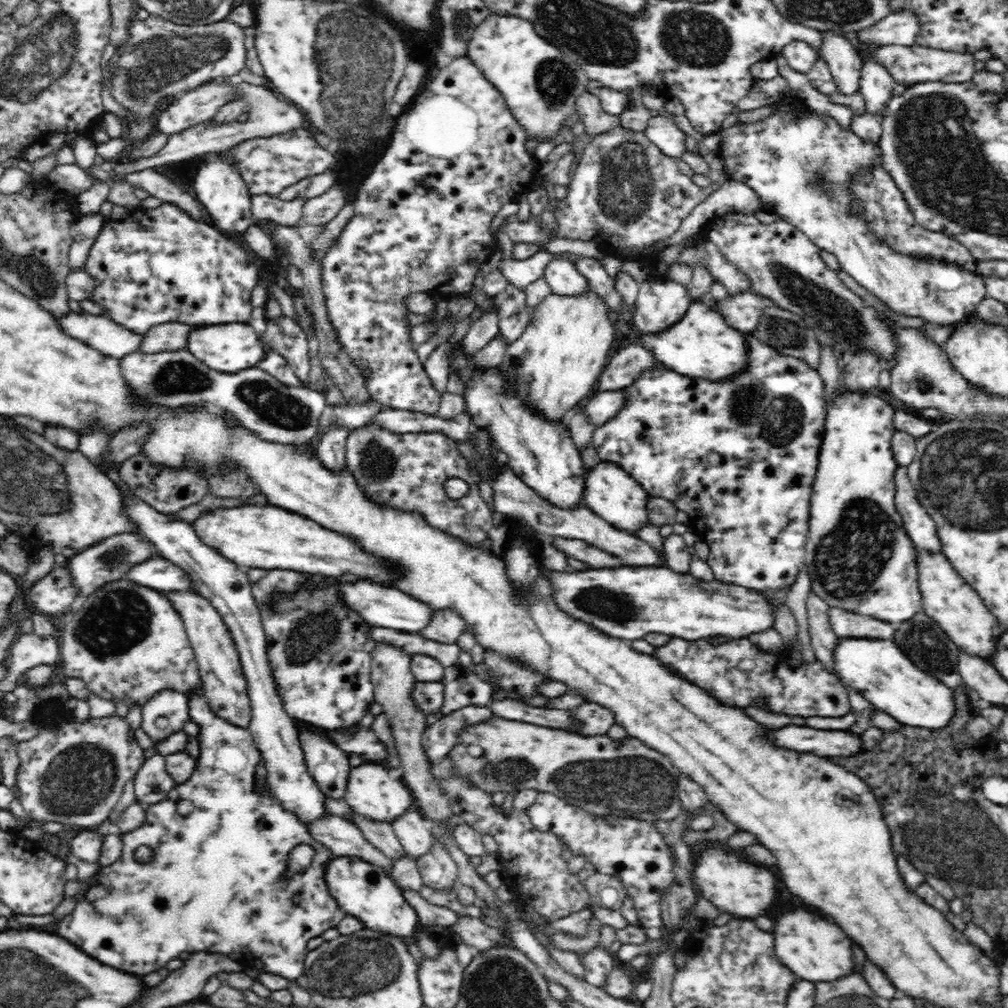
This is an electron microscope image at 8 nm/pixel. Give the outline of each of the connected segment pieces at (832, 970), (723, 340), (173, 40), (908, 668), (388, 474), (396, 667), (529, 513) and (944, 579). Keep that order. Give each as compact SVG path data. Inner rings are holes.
M782 908L774 918L774 950L777 959L800 979L812 982L833 981L854 972L852 942L832 922L822 920L804 908Z
M692 301L686 312L682 314L682 318L678 318L678 321L672 323L667 329L662 331L640 334L636 344L642 345L654 357L657 357L659 362L662 362L664 366L678 374L688 375L692 378L704 377L722 381L722 378L733 377L734 374L738 374L738 370L746 368L746 342L742 334L743 332L731 327L726 322L726 319L710 305Z
M156 15L148 16L146 20L132 20L129 22L129 37L118 48L110 60L114 74L118 80L110 80L112 98L126 108L134 120L128 122L128 141L142 140L147 135L152 135L156 128L156 110L162 102L168 98L180 95L180 92L188 92L208 81L231 77L236 75L245 67L246 45L244 44L243 28L227 19L222 19L210 24L178 24L170 19L163 19Z
M839 638L834 647L833 665L845 687L856 690L900 724L939 729L953 715L954 690L914 665L892 639Z
M370 422L347 434L346 466L355 484L374 504L386 504L406 512L420 512L432 528L448 532L474 546L486 540L493 525L493 514L488 503L480 496L477 478L456 443L441 432L408 431L400 434ZM448 478L464 479L469 485L467 494L458 499L449 498L444 491L444 482Z
M379 644L372 656L371 679L375 690L375 702L382 705L384 716L389 721L396 742L395 748L404 770L402 781L411 790L414 805L423 813L427 821L446 824L448 818L454 814L444 793L442 781L432 775L431 762L422 747L421 738L426 727L426 713L418 709L412 699L412 691L417 681L411 672L411 656L404 650L388 644L382 646Z
M496 463L495 470L497 470L497 473L491 481L493 488L493 510L496 512L505 514L510 519L522 518L528 525L534 526L536 532L542 534L584 540L588 544L620 557L624 566L656 567L662 564L658 551L652 549L652 546L648 542L612 527L612 524L607 523L602 517L594 513L584 502L571 509L560 509L548 502L548 499L538 495L534 489L528 487L511 469L508 463L503 465Z
M897 465L894 482L895 509L901 514L906 534L916 547L914 553L917 553L918 584L924 614L932 618L960 650L989 661L995 649L995 640L1002 634L1002 628L974 587L958 574L941 550L935 522L917 499L917 493L907 475L906 467Z

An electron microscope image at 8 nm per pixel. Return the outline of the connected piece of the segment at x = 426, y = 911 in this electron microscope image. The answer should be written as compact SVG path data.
M402 890L404 899L416 911L419 922L424 926L437 926L451 932L459 915L446 907L439 907L426 901L419 892Z

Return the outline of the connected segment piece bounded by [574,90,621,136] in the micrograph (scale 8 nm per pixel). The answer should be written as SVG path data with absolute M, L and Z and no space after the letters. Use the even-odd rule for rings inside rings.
M586 90L574 102L575 112L581 117L579 127L587 135L604 135L607 131L614 130L621 124L618 115L604 112L599 96Z

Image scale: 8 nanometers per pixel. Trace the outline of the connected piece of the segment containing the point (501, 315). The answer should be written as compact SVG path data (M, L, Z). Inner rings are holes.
M508 283L506 290L493 297L498 313L498 326L506 344L522 336L530 322L531 310L526 304L526 294L520 287Z

